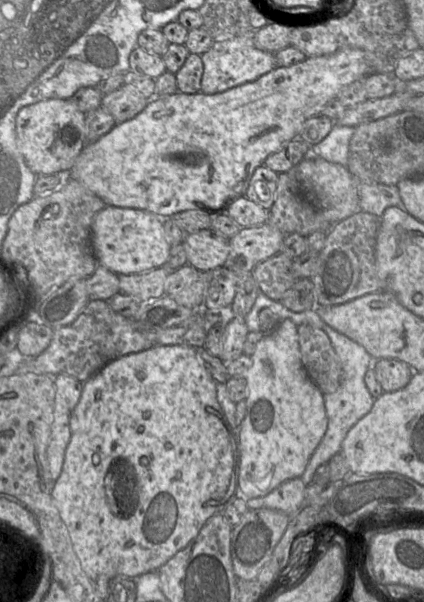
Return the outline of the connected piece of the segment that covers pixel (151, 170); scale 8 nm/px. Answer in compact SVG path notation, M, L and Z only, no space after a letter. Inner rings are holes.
M341 47L337 52L288 66L276 66L255 81L229 90L205 94L176 92L155 96L134 118L116 124L108 133L87 143L76 159L70 176L79 180L106 205L136 208L170 218L187 210L224 213L228 204L244 196L255 169L266 158L297 138L303 123L321 113L325 105L352 82L371 73L368 54Z

